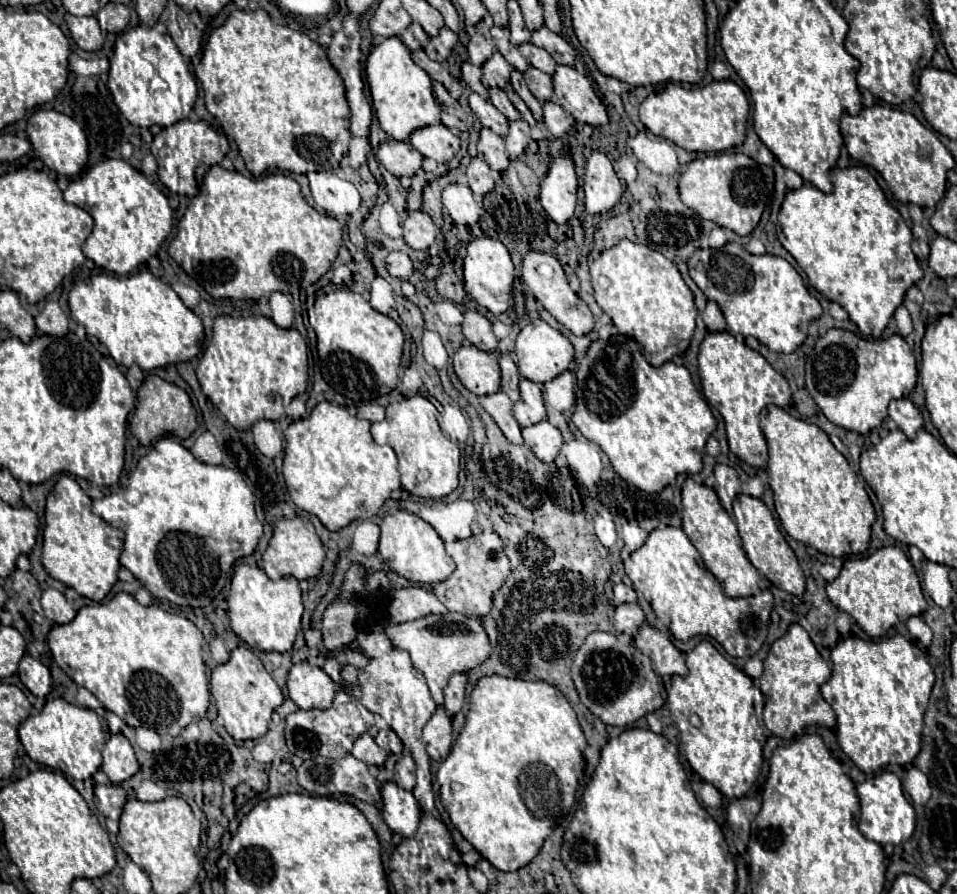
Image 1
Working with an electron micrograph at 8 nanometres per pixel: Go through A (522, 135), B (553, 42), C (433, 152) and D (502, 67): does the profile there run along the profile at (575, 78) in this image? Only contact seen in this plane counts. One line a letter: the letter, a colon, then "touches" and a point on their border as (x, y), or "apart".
A: apart
B: touches (566, 64)
C: apart
D: apart

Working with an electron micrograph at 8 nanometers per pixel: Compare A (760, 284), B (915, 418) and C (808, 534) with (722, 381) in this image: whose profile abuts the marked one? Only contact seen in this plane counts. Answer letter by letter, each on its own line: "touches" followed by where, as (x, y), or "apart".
A: touches (731, 334)
B: apart
C: touches (763, 433)

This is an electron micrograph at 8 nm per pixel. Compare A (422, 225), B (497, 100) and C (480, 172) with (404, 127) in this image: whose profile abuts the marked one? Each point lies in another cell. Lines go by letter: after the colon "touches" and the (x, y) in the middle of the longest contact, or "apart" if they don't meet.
A: apart
B: apart
C: apart

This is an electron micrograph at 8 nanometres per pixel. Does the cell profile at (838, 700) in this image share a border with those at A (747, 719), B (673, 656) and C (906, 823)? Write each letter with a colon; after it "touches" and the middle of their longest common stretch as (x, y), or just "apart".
A: apart
B: apart
C: touches (877, 773)

